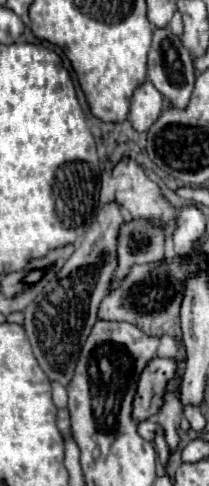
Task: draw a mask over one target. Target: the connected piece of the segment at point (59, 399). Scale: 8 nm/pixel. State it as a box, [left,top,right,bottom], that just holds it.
[52,382,66,408]

